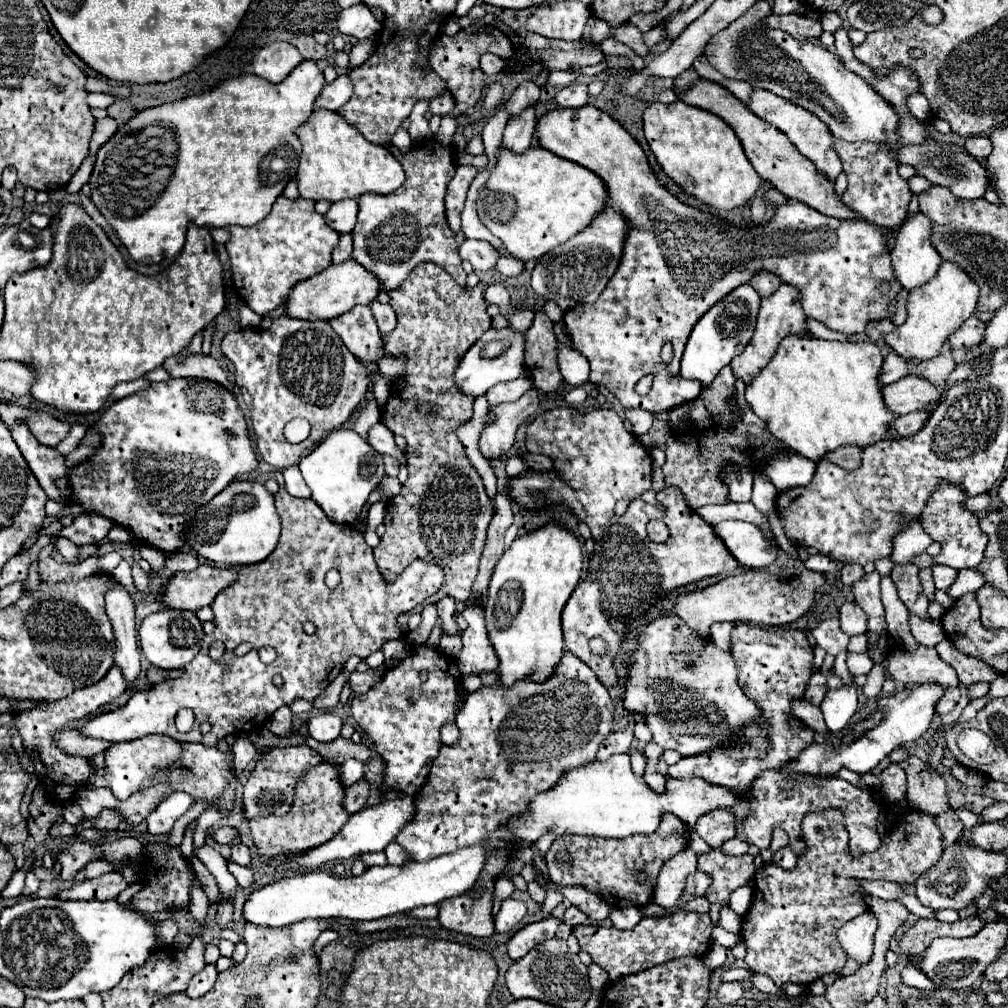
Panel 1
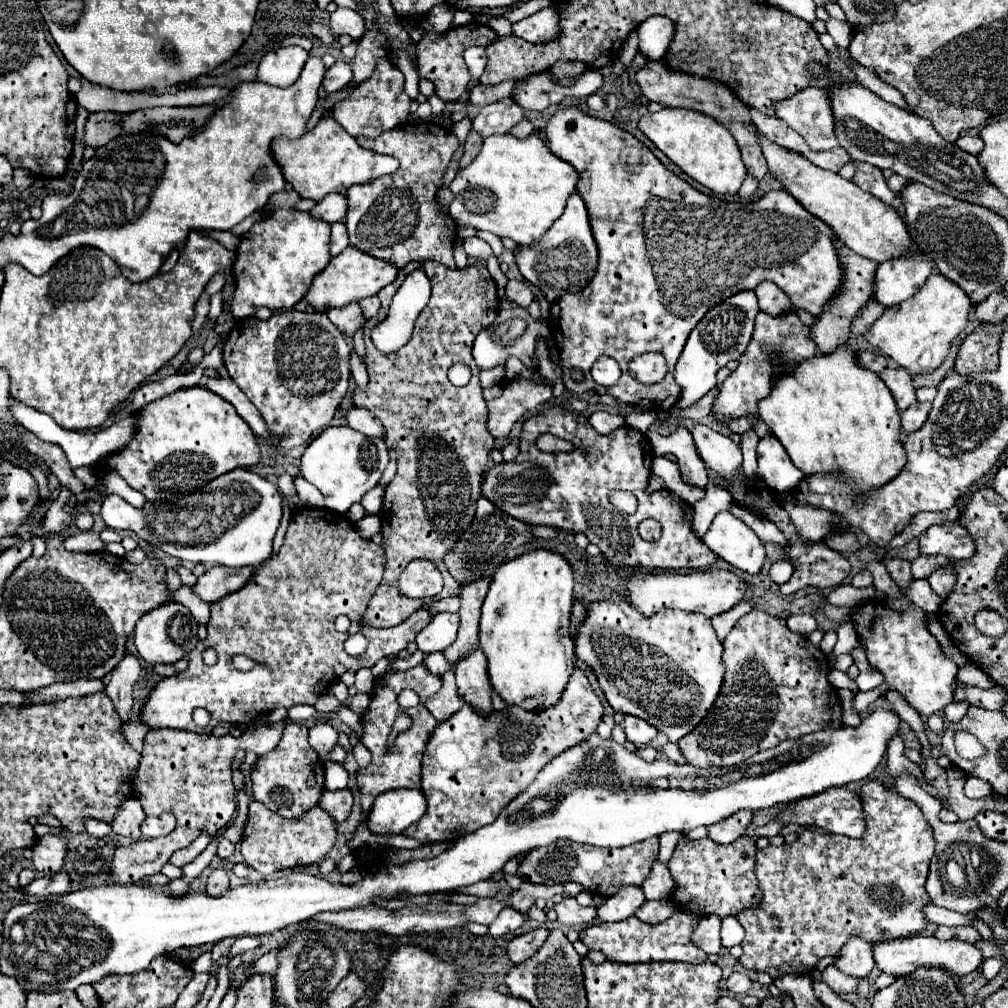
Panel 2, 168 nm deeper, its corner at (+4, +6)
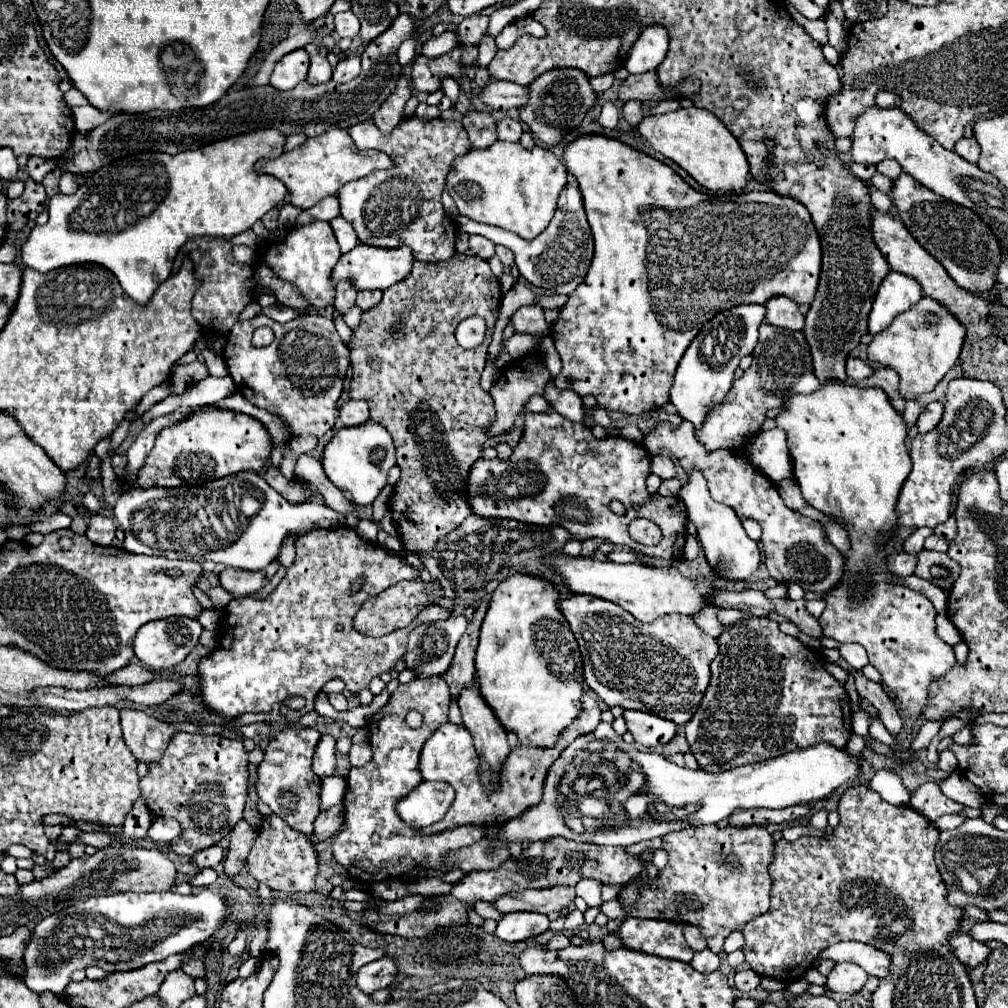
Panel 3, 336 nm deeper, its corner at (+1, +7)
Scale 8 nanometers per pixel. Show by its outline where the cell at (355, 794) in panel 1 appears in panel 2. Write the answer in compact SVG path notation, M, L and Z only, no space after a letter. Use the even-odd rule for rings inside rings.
M343 788L339 792L323 792L323 798L319 802L319 806L335 820L335 824L341 824L347 820L351 806L353 806L353 792Z

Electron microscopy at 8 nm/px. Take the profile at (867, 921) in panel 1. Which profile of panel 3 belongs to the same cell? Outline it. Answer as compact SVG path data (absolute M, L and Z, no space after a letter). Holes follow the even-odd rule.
M836 963L826 979L826 987L834 993L858 993L868 981L868 973L854 963Z

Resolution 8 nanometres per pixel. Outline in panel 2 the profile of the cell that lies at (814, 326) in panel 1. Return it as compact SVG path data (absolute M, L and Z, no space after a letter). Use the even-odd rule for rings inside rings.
M931 274L925 286L915 296L901 302L901 306L887 308L877 318L873 328L865 334L865 338L883 356L909 370L909 374L931 374L947 358L951 342L965 330L969 312L971 300L967 298L967 294L963 294L963 290L959 290L959 286L955 286L953 282L947 282L947 278L943 278L941 274Z

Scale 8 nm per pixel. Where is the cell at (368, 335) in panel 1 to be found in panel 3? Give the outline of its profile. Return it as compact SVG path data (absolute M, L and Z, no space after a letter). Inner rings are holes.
M340 281L336 285L336 297L334 297L336 311L340 315L346 315L354 305L356 305L356 289L348 281Z

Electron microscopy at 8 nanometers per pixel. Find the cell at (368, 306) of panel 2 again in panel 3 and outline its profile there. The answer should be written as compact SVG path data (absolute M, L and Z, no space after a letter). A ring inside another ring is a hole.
M360 291L356 305L364 311L364 309L372 309L374 305L378 305L380 299L382 299L382 291Z

